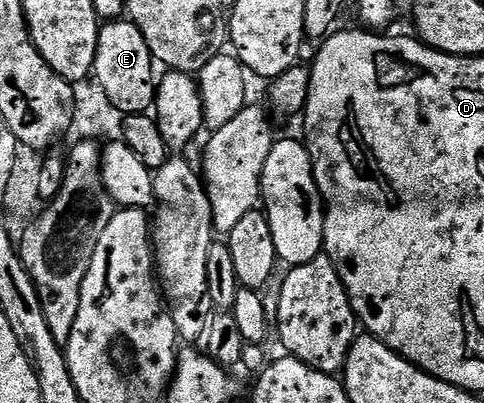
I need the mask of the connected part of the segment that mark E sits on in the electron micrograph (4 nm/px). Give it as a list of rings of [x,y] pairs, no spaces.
[[[111,20],[100,25],[93,78],[102,86],[112,106],[123,116],[146,114],[154,107],[157,89],[157,73],[154,69],[156,67],[149,52],[149,44],[145,44],[145,36],[141,36],[134,22]]]

